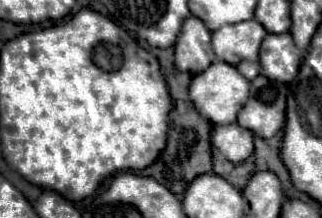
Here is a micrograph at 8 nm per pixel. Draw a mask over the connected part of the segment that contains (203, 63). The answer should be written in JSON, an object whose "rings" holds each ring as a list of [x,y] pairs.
{"rings":[[[188,17],[182,25],[182,33],[174,45],[176,59],[174,65],[178,71],[186,73],[202,73],[216,57],[210,45],[210,31],[198,17]]]}

